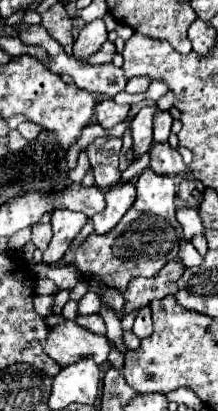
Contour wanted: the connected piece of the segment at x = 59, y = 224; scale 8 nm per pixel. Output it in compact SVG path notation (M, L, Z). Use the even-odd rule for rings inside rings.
M58 209L52 213L52 241L48 245L48 249L44 251L42 263L46 265L56 265L62 255L66 253L66 249L70 247L70 243L74 241L74 237L80 233L80 229L86 223L86 215L84 213L74 213L74 211L66 211L66 209Z

